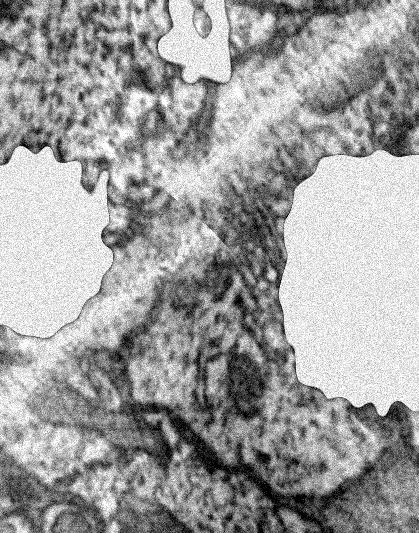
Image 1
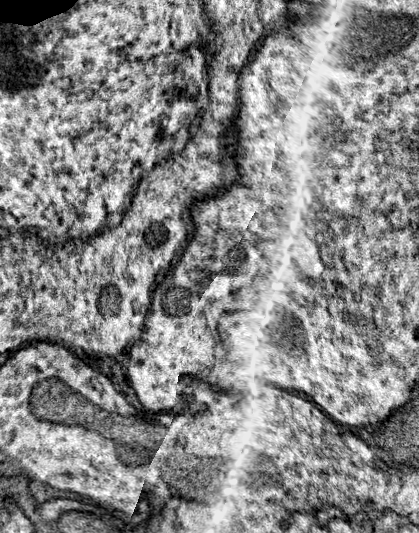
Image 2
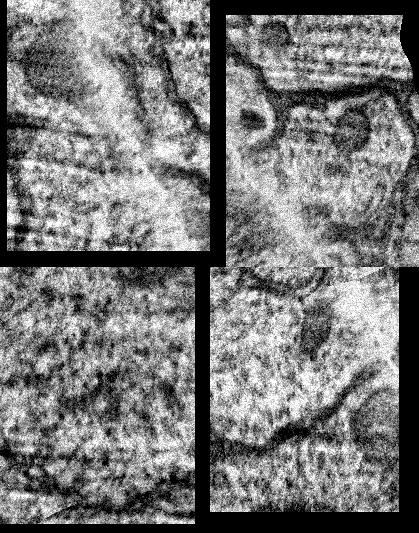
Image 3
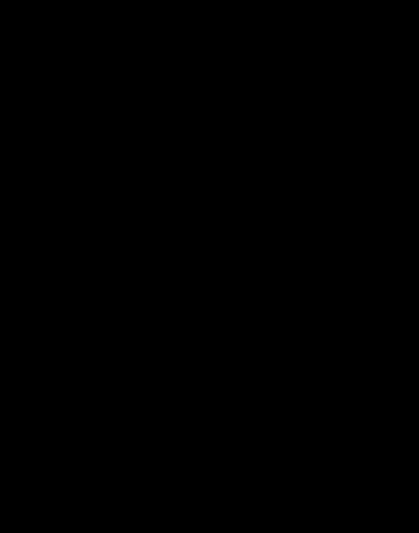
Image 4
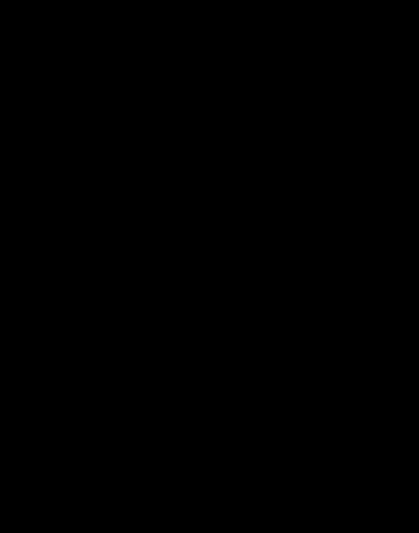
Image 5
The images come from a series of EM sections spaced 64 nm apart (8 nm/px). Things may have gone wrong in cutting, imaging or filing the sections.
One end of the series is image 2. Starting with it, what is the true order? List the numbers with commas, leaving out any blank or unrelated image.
2, 1, 3

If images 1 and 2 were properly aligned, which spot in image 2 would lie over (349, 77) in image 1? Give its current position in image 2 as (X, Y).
(381, 44)

